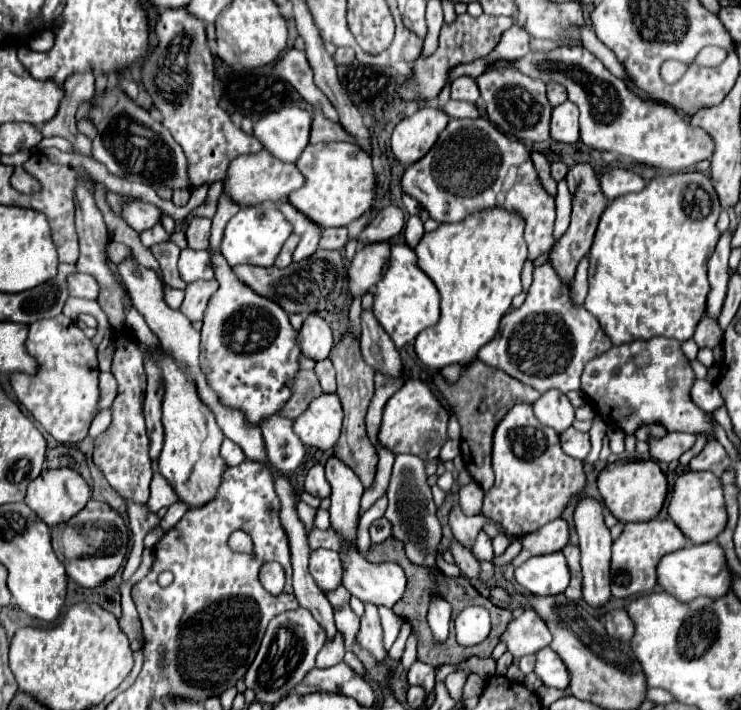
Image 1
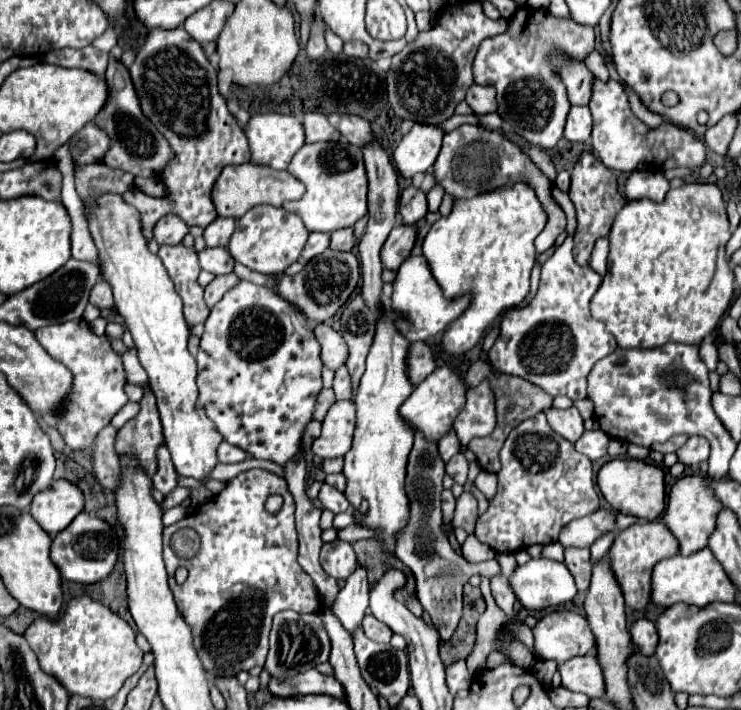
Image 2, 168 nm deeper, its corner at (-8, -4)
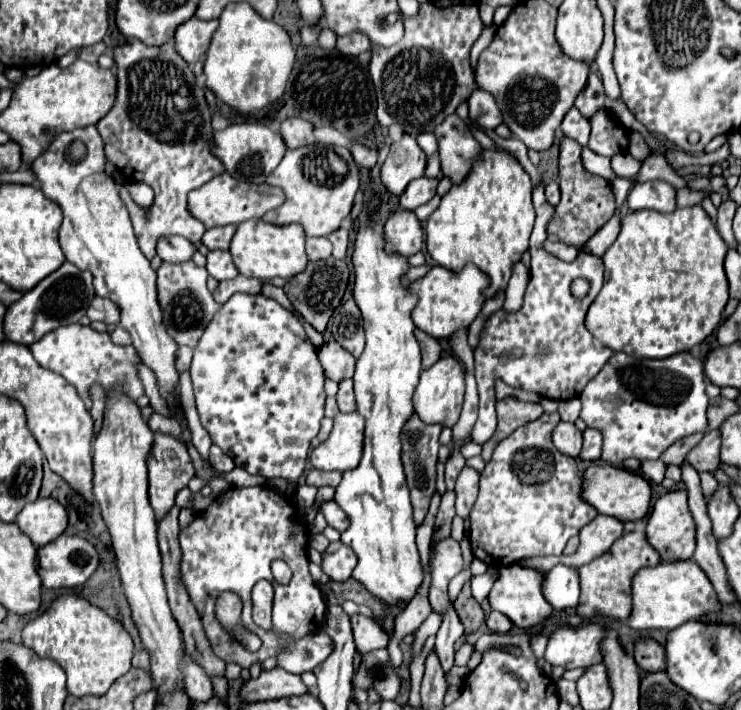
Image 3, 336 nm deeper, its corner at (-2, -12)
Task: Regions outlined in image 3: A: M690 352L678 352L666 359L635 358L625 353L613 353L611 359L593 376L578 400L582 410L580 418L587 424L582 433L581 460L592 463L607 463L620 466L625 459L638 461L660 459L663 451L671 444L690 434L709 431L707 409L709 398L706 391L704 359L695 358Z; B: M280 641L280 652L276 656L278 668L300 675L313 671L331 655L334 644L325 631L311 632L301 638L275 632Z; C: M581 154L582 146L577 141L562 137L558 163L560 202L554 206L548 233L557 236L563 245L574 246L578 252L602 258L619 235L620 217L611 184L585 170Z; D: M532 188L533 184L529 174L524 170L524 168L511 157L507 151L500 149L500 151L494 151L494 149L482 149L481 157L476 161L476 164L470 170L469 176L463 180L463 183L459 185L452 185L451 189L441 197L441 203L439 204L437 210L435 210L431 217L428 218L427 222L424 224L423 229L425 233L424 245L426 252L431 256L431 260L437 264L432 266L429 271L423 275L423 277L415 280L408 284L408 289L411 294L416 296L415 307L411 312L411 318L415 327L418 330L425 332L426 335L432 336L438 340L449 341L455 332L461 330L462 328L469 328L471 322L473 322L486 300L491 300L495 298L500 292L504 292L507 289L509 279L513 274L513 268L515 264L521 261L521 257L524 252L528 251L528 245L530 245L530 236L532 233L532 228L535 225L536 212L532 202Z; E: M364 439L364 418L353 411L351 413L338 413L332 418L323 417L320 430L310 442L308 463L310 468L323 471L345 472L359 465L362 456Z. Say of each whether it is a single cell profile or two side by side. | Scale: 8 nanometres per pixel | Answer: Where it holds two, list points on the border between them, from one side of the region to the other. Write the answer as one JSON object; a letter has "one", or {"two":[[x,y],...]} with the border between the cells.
{"A":{"two":[[588,427],[595,428],[600,432],[600,461]]},"B":"one","C":{"two":[[617,216],[610,219],[596,232],[582,247],[583,250]]},"D":{"two":[[436,266],[456,272],[471,262],[488,279],[488,284],[482,292],[486,299]]},"E":{"two":[[334,419],[328,435],[310,449]]}}

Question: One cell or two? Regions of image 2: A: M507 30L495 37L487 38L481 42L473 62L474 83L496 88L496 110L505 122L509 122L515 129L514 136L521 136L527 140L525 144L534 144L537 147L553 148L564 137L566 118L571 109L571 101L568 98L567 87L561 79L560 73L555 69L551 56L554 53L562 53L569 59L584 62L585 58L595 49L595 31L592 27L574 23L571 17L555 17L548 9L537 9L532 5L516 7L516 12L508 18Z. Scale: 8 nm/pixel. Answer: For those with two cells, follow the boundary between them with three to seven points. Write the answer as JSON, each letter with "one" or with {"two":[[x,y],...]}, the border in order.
{"A":"one"}

